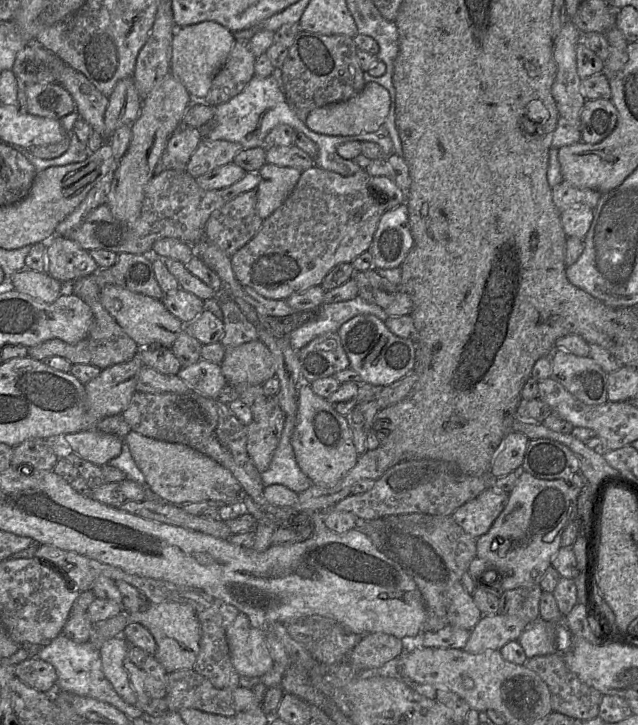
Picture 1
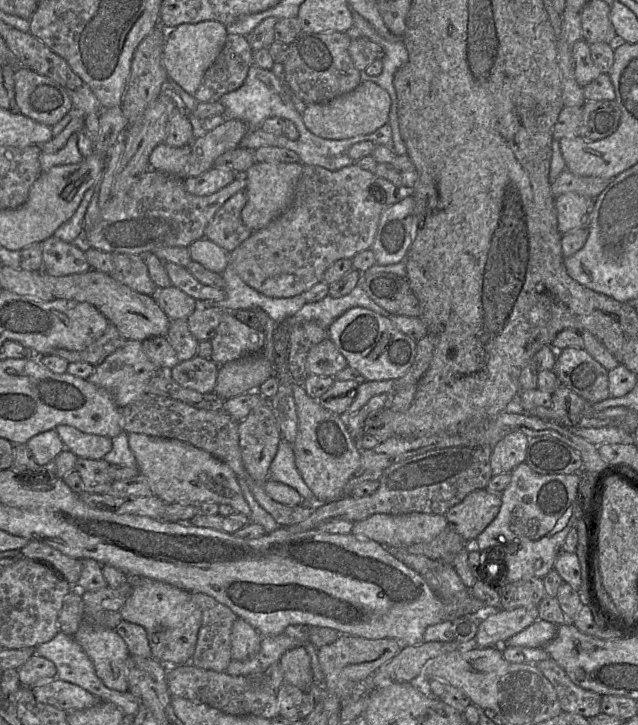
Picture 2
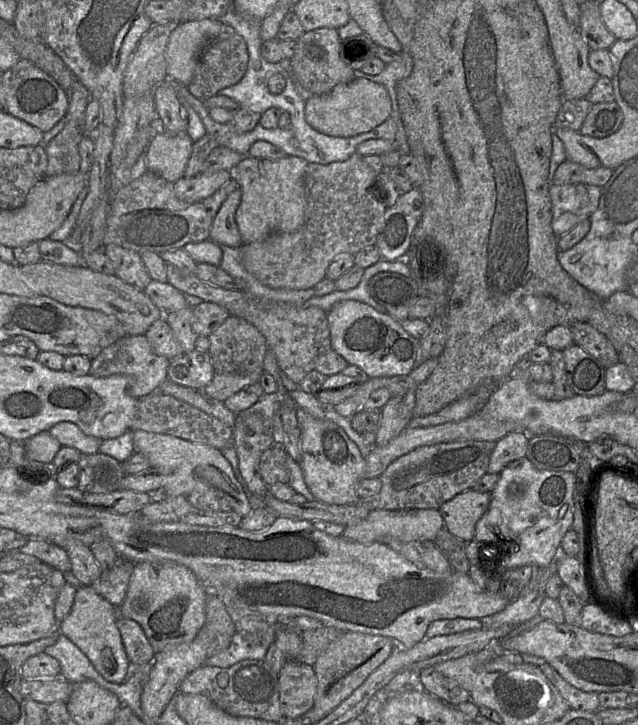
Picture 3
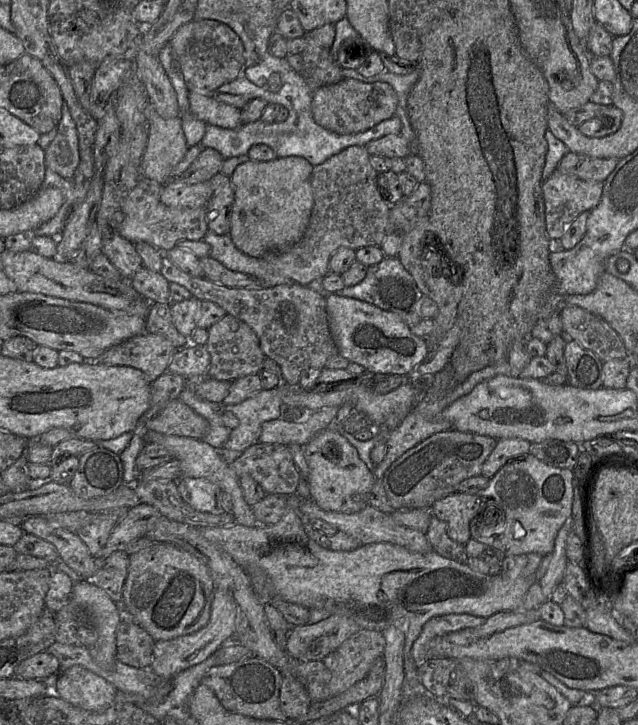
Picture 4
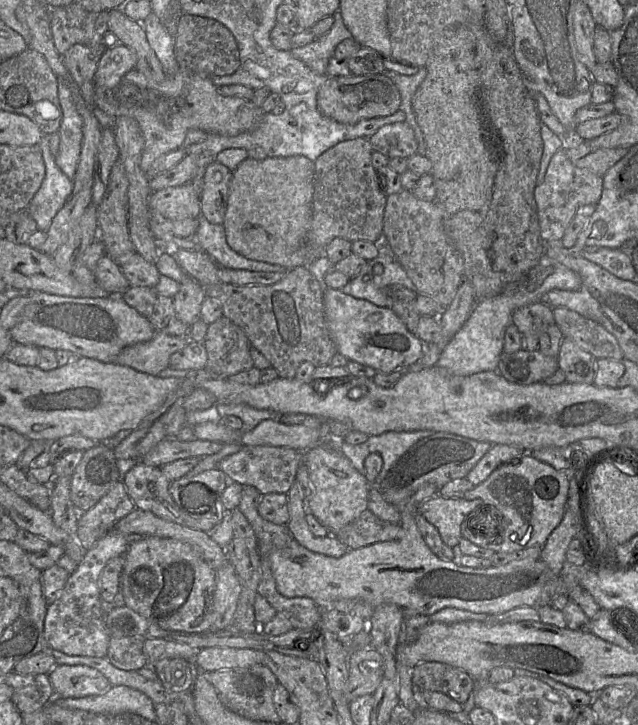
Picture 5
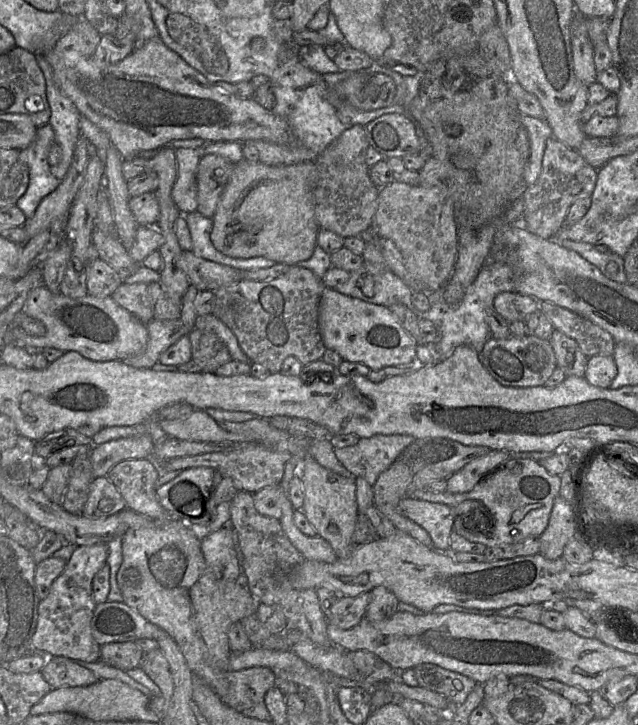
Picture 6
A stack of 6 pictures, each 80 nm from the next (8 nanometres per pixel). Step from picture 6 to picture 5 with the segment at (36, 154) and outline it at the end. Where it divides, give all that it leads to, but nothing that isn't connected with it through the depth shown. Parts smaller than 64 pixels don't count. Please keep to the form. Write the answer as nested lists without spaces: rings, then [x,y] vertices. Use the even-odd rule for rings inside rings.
[[[42,132],[37,143],[45,164],[45,177],[25,211],[36,222],[39,231],[46,232],[57,212],[72,194],[74,184],[56,165],[49,151],[50,134]]]

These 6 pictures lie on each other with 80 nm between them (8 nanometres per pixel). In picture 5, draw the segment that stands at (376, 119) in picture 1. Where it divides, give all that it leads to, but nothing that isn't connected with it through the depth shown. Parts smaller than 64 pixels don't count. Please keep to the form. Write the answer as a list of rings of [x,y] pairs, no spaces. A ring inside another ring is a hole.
[[[381,74],[328,77],[320,86],[317,105],[320,112],[337,122],[355,124],[363,119],[385,117],[400,107],[400,93],[390,78]]]

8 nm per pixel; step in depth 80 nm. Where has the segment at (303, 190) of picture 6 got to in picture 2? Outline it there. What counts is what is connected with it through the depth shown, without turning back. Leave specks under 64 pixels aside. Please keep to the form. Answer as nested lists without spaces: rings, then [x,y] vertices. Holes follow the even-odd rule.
[[[256,162],[244,175],[247,181],[247,202],[241,211],[243,224],[252,232],[267,226],[291,205],[304,165],[297,163]]]

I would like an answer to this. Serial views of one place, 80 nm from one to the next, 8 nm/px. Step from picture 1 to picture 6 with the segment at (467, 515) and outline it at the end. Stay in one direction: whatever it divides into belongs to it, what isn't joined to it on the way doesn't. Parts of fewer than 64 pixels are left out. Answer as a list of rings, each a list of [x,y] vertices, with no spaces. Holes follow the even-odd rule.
[[[406,496],[398,503],[399,512],[424,528],[430,535],[435,551],[447,551],[456,516],[477,508],[476,501],[467,500],[455,508]]]

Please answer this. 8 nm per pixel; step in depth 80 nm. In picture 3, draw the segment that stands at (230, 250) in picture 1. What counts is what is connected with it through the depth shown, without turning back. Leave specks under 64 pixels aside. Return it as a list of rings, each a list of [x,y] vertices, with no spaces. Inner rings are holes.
[[[236,189],[222,203],[209,230],[210,240],[219,245],[233,248],[243,245],[242,237],[235,221],[235,213],[241,198],[241,191]]]

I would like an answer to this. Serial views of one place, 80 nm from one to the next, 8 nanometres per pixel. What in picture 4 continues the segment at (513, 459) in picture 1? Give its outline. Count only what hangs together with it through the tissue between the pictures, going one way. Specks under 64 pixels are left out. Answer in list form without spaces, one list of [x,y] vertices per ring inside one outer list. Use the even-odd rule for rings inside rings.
[[[522,438],[497,439],[497,444],[484,462],[480,475],[491,479],[512,458],[527,454],[530,445],[529,441]]]

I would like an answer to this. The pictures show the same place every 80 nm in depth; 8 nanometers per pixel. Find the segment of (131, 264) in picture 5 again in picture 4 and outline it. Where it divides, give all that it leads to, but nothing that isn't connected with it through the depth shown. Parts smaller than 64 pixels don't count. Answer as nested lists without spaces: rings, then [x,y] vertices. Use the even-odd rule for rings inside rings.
[[[142,266],[130,279],[132,287],[151,303],[172,304],[169,281],[159,272]]]

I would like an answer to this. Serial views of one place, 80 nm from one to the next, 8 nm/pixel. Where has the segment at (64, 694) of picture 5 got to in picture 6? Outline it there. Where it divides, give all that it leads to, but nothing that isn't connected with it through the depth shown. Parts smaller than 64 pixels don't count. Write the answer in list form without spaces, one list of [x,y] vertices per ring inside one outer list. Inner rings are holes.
[[[62,656],[48,657],[40,671],[52,689],[63,687],[84,687],[100,680],[88,668]]]

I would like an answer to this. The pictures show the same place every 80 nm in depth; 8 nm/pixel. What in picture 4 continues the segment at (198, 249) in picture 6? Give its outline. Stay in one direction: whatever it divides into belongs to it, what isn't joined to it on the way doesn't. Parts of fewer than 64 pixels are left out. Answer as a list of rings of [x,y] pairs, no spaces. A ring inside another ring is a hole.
[[[207,231],[203,240],[211,247],[210,256],[229,270],[252,275],[266,287],[293,284],[291,279],[274,274],[260,264],[260,260],[240,251],[229,235],[218,235]]]

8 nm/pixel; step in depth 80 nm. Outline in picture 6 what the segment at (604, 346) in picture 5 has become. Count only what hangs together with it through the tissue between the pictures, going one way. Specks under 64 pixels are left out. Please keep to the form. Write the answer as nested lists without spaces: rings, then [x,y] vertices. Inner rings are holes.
[[[539,302],[540,311],[555,329],[574,339],[587,357],[612,356],[615,340],[590,320],[550,302]]]

